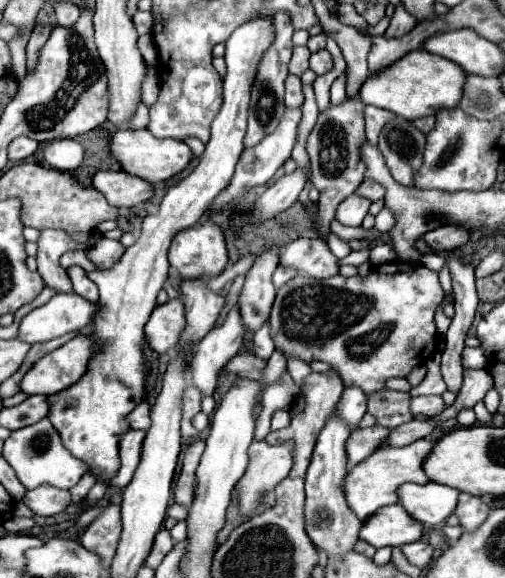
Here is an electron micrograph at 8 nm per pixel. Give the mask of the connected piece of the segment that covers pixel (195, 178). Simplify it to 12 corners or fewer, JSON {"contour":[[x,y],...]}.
{"contour":[[273,17],[227,39],[223,107],[195,171],[99,287],[103,345],[49,421],[105,481],[143,399],[143,327],[171,239],[229,185]]}

